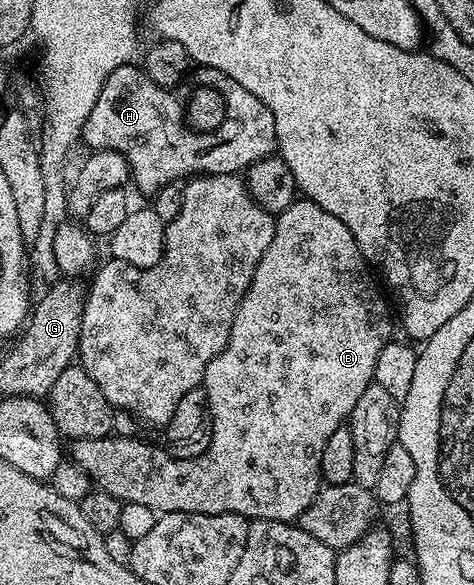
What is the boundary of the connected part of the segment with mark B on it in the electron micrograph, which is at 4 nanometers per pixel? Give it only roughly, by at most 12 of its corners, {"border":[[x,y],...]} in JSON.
{"border":[[304,198],[205,367],[180,460],[72,441],[159,514],[300,521],[395,320]]}

